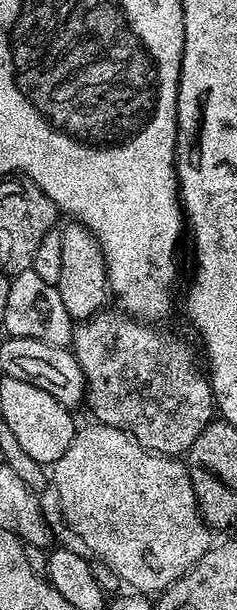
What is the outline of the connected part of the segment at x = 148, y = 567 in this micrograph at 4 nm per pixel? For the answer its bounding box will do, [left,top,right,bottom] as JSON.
[51,422,211,594]

